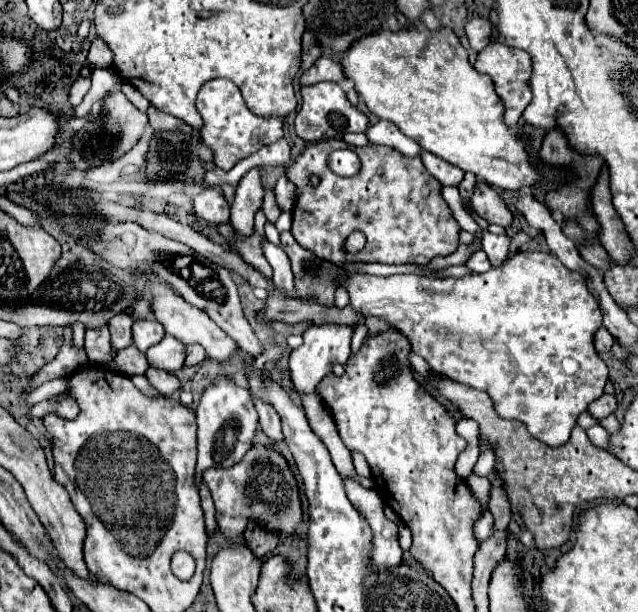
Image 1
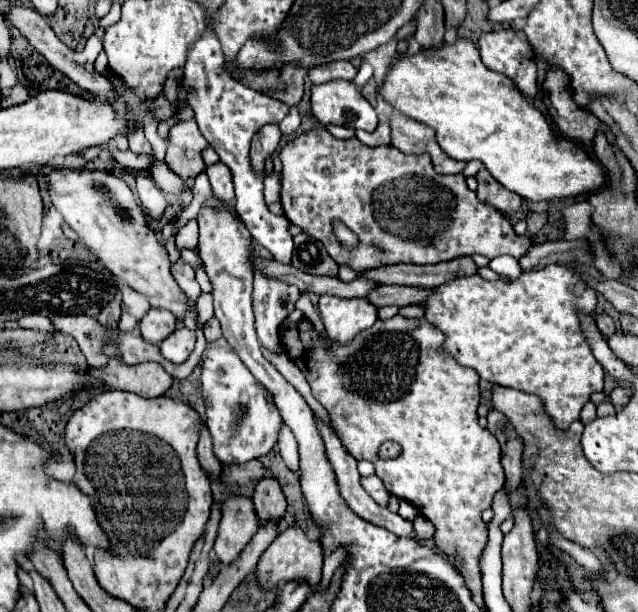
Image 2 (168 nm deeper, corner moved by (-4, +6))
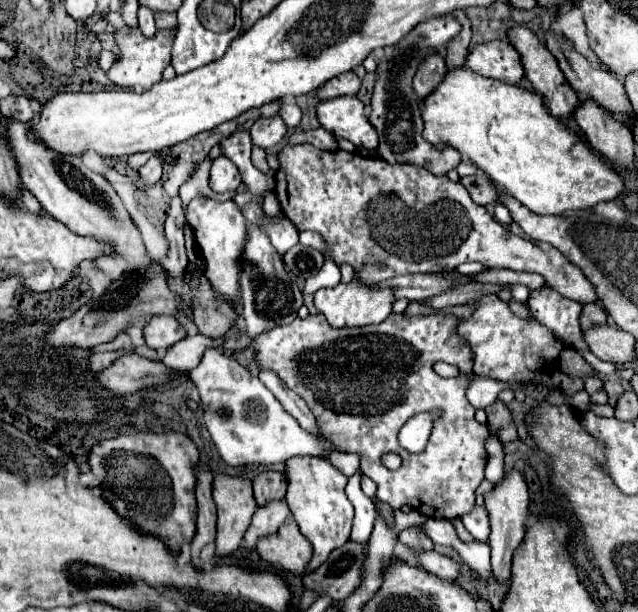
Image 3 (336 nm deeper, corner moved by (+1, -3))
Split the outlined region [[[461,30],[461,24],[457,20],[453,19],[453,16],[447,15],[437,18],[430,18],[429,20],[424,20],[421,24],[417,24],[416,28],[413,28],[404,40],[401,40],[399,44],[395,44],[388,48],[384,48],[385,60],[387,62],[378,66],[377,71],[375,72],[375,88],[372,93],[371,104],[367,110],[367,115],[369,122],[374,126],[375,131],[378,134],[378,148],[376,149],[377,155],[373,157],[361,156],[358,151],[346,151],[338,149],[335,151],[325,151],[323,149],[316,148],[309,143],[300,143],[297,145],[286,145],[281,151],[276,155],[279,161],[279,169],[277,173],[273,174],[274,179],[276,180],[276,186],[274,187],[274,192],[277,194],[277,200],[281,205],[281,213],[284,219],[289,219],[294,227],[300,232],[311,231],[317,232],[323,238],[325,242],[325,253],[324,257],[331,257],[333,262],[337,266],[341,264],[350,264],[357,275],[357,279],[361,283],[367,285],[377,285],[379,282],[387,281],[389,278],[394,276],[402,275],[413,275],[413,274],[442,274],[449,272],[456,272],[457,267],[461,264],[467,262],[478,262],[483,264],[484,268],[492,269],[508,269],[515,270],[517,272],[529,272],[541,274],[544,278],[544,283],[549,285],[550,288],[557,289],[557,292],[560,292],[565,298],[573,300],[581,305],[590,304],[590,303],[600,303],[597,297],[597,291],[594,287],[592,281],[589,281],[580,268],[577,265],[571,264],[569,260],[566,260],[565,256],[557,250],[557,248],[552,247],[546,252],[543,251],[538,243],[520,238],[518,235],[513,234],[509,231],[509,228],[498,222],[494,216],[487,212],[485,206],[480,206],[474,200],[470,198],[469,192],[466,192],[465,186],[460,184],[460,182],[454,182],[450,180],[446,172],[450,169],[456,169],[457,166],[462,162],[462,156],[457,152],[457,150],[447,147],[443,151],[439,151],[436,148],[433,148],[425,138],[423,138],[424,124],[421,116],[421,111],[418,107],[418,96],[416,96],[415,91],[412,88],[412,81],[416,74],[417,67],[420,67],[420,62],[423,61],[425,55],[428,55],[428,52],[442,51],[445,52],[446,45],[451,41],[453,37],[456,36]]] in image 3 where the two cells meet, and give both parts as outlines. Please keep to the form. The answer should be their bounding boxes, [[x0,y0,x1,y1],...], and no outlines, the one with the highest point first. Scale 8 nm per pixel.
[[367,15,462,176],[273,143,600,305]]

